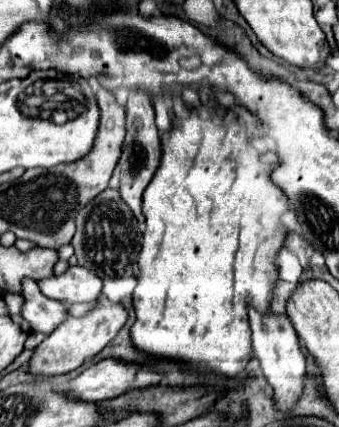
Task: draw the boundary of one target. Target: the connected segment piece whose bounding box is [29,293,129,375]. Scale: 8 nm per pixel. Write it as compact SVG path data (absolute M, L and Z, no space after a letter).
M103 293L97 297L95 307L83 315L83 317L69 317L63 321L33 353L29 367L33 373L47 373L47 375L59 375L59 373L69 373L83 365L85 361L93 359L125 325L127 321L127 309L121 303L109 301Z

